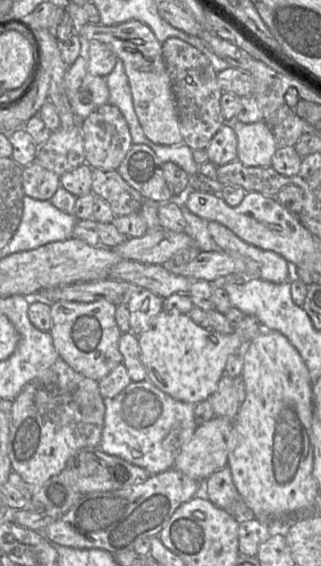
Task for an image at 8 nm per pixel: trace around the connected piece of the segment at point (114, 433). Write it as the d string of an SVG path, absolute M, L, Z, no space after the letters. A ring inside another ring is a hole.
M148 379L140 382L131 381L118 395L113 398L103 398L103 402L105 416L99 447L104 453L120 457L131 464L142 467L151 475L174 467L175 459L182 446L191 439L198 426L194 418L194 403L172 398Z

